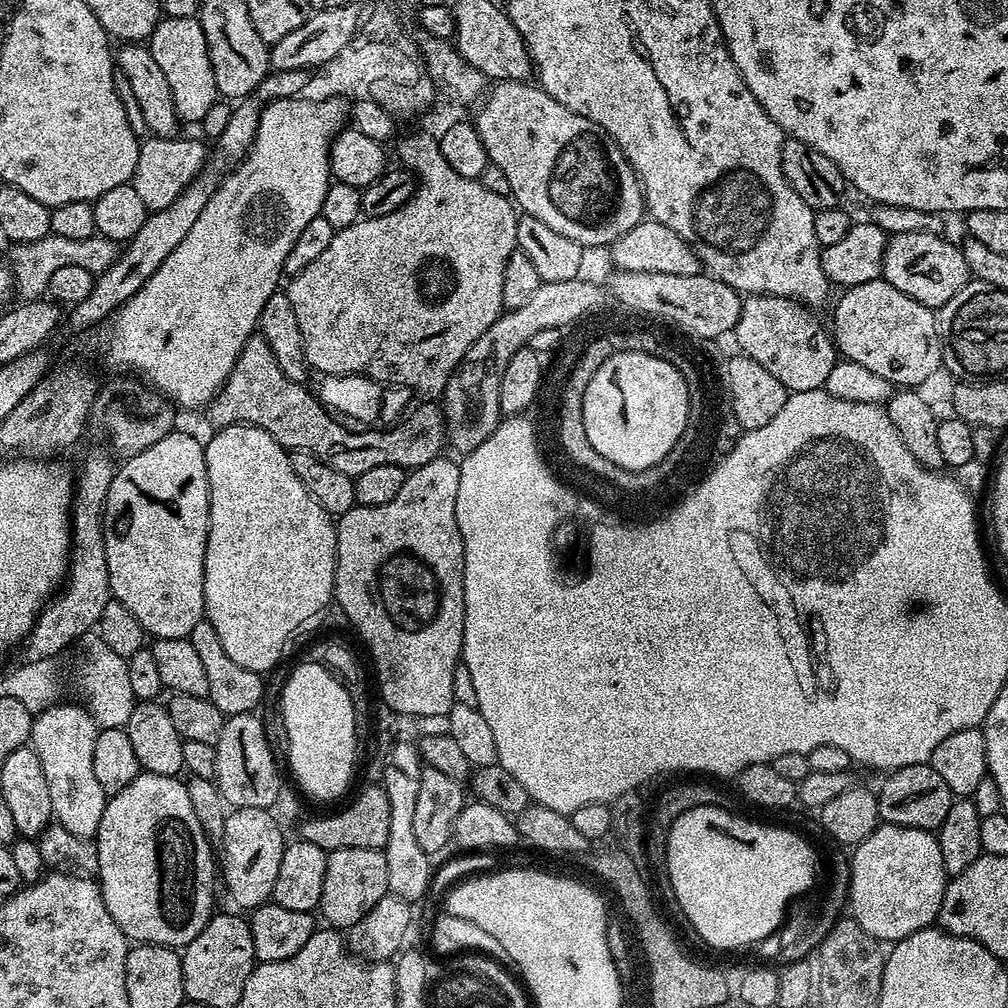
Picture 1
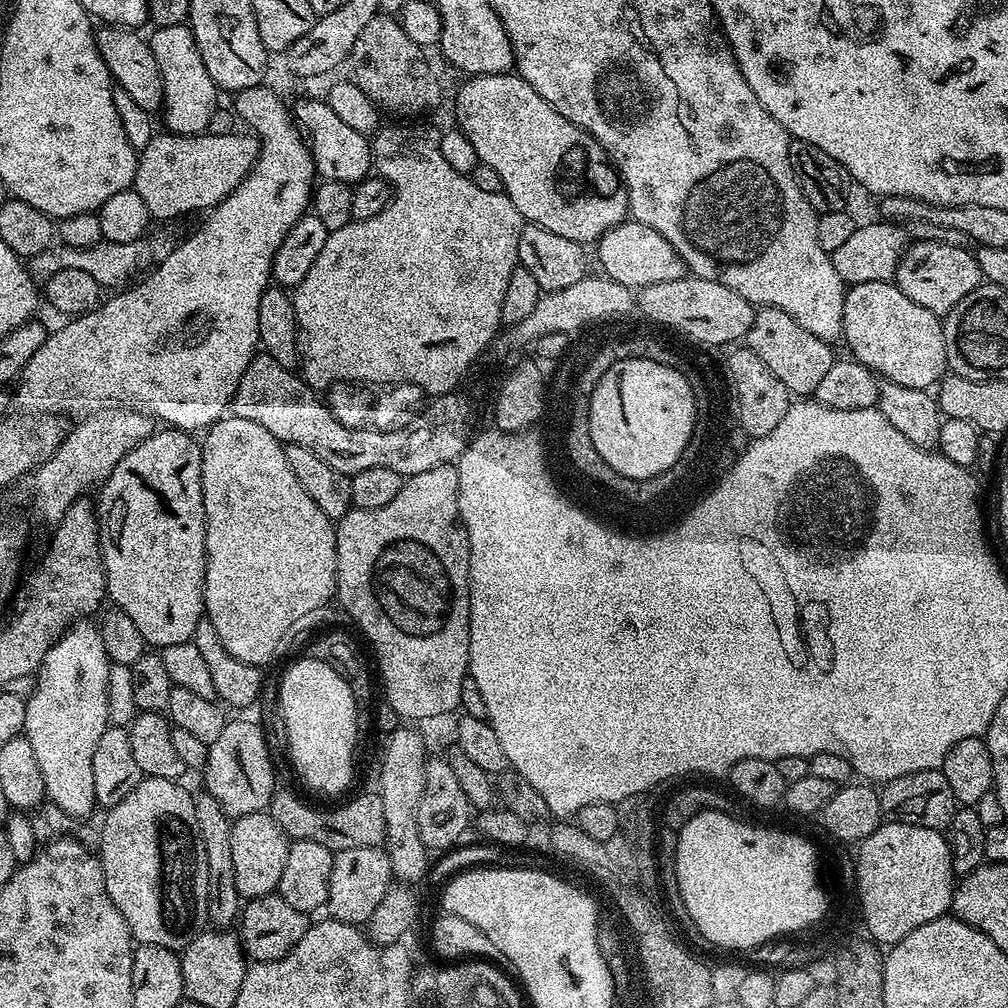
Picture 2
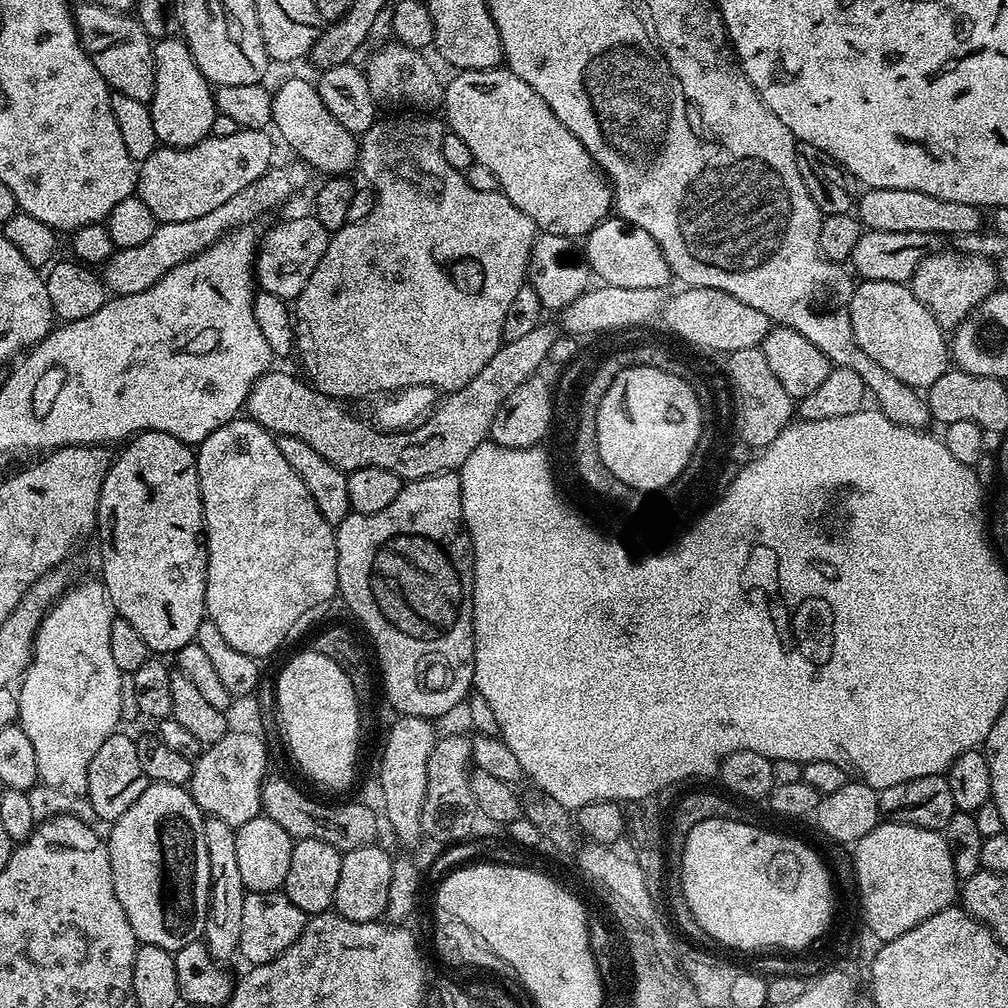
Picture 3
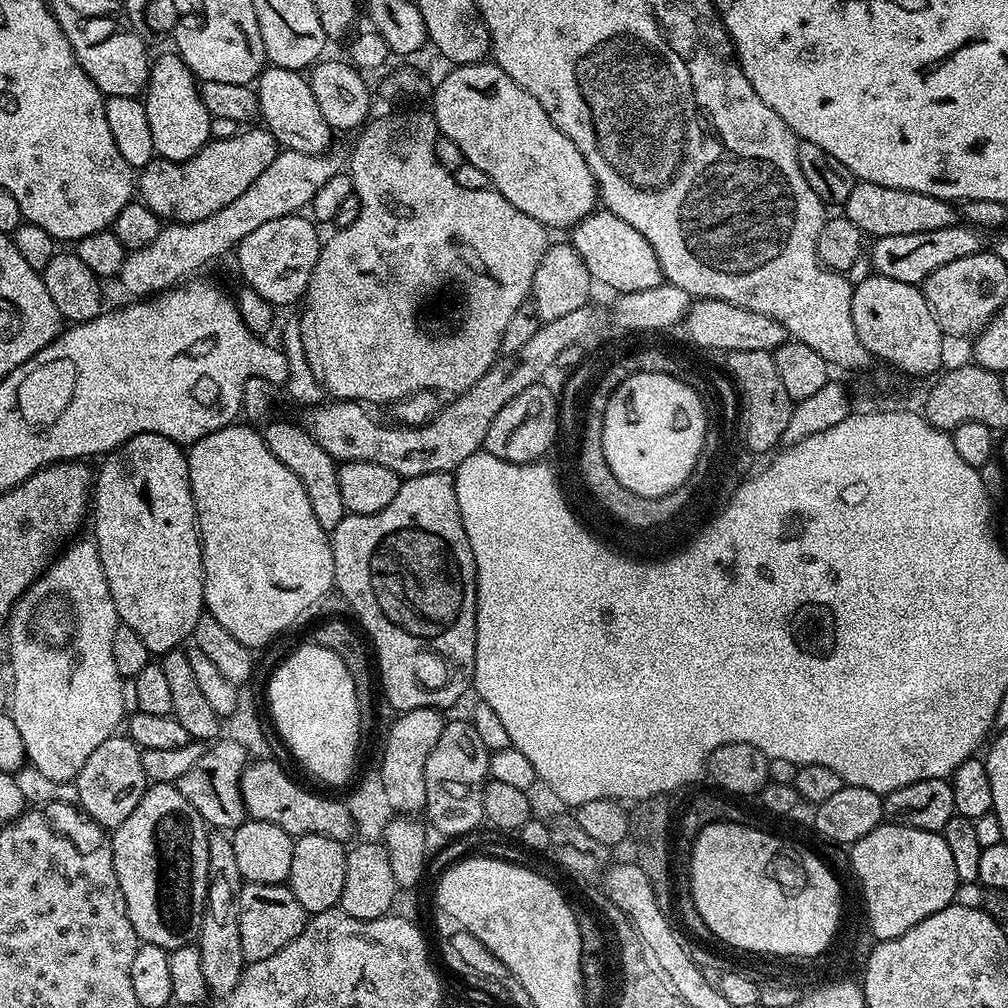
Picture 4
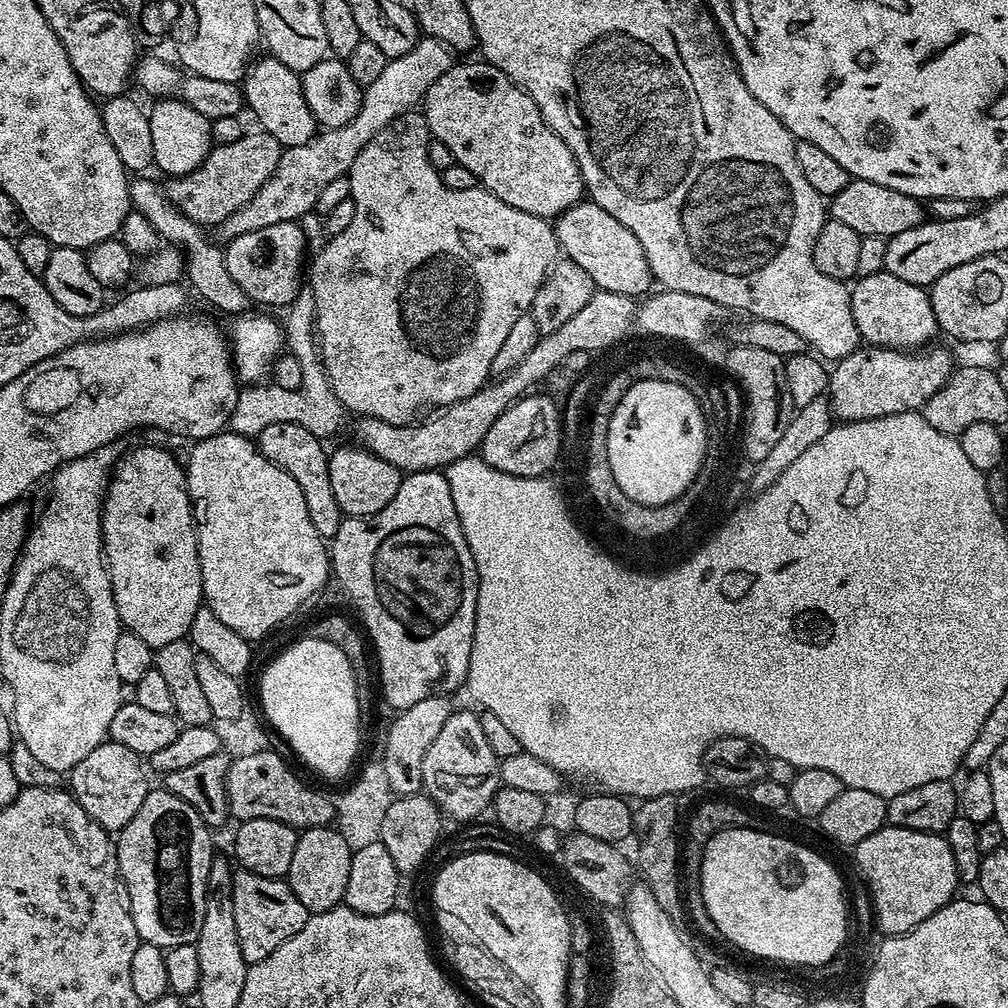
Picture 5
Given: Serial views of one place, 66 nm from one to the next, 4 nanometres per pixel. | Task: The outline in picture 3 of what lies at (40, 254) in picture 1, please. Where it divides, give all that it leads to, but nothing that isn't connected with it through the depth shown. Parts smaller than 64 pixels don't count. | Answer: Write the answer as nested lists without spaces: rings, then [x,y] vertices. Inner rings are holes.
[[[303,163],[284,164],[281,168],[269,167],[246,190],[238,190],[234,198],[222,202],[210,214],[202,214],[202,218],[190,218],[190,222],[157,223],[154,234],[142,242],[142,246],[116,248],[109,260],[102,265],[102,279],[109,293],[125,296],[126,294],[142,294],[142,290],[150,290],[158,278],[162,278],[174,266],[194,258],[202,250],[209,248],[216,240],[228,235],[233,228],[251,225],[258,216],[270,208],[284,204],[295,192],[300,192],[308,184],[309,169]]]

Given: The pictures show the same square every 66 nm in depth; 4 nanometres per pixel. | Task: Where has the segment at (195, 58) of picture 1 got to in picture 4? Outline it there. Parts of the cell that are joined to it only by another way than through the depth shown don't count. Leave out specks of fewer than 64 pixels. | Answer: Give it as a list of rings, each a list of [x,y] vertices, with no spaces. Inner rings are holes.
[[[175,51],[164,52],[160,57],[153,59],[148,74],[148,87],[142,96],[146,119],[150,121],[150,134],[154,138],[154,150],[161,160],[172,160],[177,164],[183,160],[194,158],[198,150],[204,147],[212,139],[210,134],[210,122],[212,113],[206,110],[206,102],[200,97],[200,84],[192,71],[186,66],[186,62]]]

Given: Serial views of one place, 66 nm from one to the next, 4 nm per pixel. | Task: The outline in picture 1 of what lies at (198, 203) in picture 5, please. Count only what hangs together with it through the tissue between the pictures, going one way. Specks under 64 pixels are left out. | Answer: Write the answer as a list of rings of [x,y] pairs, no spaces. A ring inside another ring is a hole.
[[[149,135],[141,139],[138,150],[138,166],[134,166],[134,174],[131,183],[134,190],[142,197],[142,202],[147,206],[149,213],[162,210],[174,202],[190,186],[190,182],[196,173],[204,167],[209,159],[210,152],[204,149],[205,141],[200,140],[180,140],[176,136],[154,136]]]

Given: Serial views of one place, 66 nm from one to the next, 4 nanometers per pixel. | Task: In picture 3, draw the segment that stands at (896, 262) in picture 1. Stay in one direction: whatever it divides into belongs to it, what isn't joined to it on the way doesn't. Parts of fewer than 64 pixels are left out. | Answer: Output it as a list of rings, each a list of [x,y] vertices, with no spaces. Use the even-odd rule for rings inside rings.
[[[941,250],[931,253],[914,270],[910,287],[914,298],[934,314],[945,330],[954,330],[991,292],[997,291],[996,265],[991,259],[971,256],[957,250]]]

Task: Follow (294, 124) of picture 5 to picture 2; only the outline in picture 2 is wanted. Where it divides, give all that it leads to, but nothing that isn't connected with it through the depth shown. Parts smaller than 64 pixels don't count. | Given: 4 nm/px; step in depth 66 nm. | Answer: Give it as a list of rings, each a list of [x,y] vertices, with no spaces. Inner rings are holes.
[[[327,99],[298,101],[294,107],[294,119],[310,141],[312,159],[316,162],[316,175],[321,181],[333,180],[355,186],[368,179],[374,168],[374,153],[369,137],[346,126],[346,122],[334,114]]]

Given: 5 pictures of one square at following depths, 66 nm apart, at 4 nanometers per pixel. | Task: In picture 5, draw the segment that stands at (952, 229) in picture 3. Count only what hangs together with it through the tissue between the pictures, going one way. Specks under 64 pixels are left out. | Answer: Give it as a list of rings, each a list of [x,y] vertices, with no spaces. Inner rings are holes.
[[[855,178],[849,179],[838,194],[830,197],[831,219],[850,226],[862,238],[881,236],[887,238],[902,234],[902,230],[914,230],[914,226],[924,223],[926,208],[921,201],[910,194],[890,190],[890,186],[878,186],[878,182],[866,182]]]

